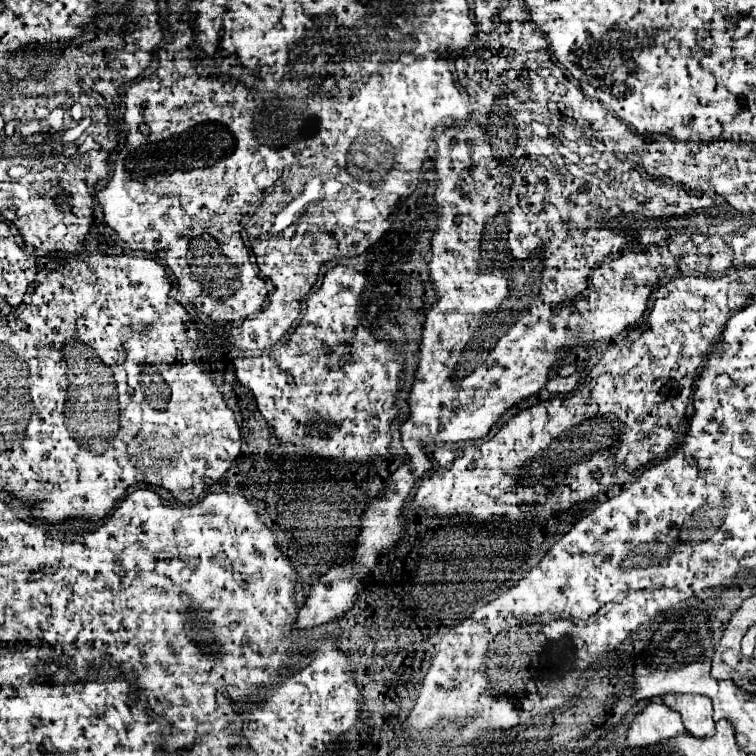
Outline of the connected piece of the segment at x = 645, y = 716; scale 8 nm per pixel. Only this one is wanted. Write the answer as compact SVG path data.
M649 704L635 716L627 734L627 744L645 748L663 740L671 740L673 736L683 732L683 720L677 712L673 712L665 704Z

